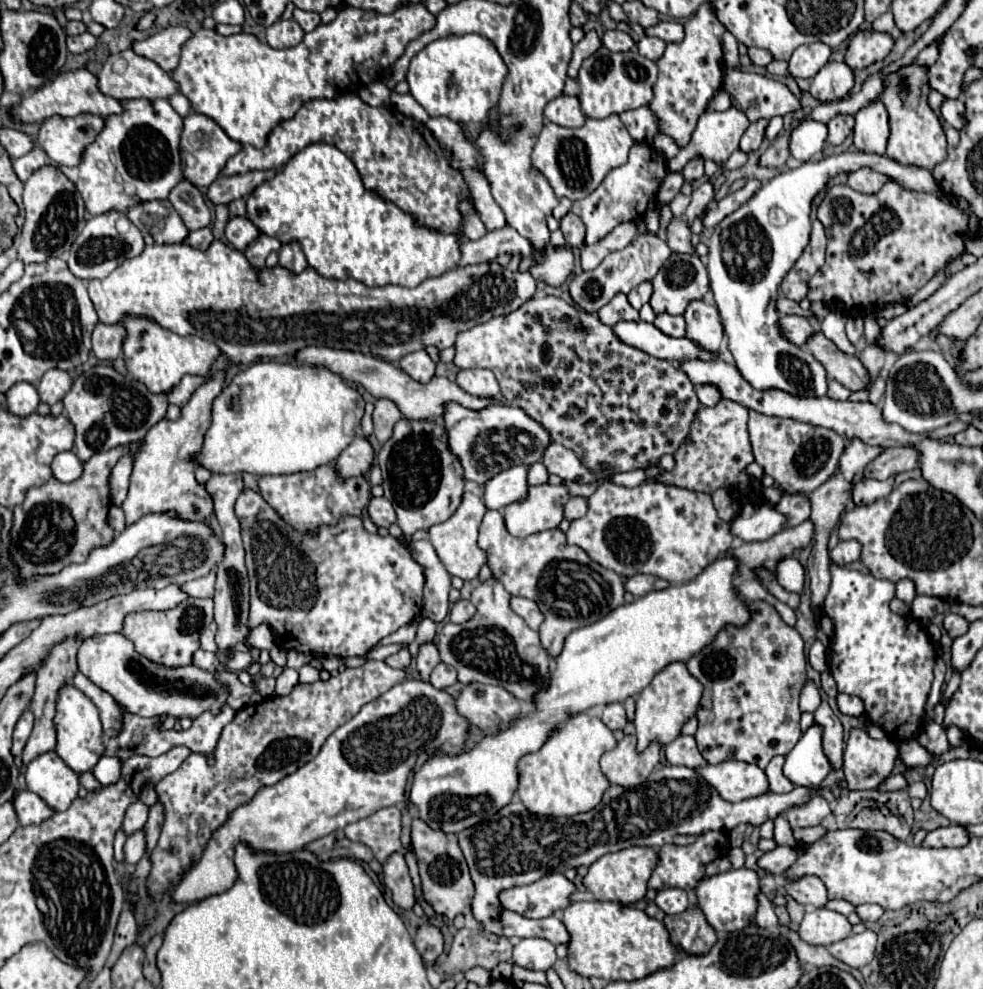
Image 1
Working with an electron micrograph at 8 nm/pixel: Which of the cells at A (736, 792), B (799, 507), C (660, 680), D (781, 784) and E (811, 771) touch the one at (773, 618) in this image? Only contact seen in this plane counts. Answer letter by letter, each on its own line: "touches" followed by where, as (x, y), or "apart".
A: touches (738, 760)
B: apart
C: touches (700, 682)
D: touches (772, 758)
E: touches (794, 745)

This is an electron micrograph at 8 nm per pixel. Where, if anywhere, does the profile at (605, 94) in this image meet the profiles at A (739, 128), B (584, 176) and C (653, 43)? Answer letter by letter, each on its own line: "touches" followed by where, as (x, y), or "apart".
A: apart
B: touches (602, 118)
C: touches (644, 56)

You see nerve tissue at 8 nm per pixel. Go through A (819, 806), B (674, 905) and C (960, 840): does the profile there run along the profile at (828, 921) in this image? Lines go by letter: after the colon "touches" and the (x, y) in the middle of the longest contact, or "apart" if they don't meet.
A: apart
B: apart
C: apart

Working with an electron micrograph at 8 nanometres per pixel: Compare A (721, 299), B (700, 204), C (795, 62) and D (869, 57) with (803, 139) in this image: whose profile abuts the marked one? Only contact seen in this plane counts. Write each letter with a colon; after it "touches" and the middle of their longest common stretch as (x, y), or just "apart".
A: touches (810, 159)
B: apart
C: apart
D: apart

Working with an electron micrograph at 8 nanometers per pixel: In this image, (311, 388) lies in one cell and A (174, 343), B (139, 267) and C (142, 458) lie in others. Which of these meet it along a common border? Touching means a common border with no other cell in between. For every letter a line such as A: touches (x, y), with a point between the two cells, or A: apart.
A: apart
B: touches (259, 360)
C: touches (209, 426)

